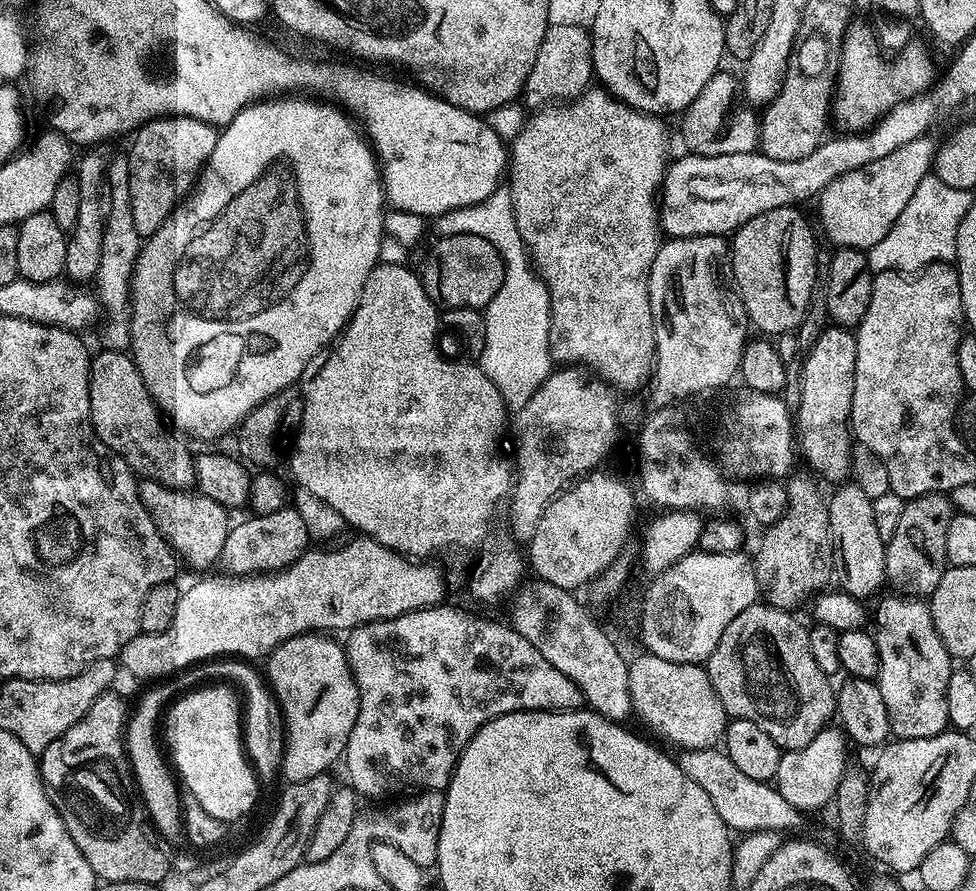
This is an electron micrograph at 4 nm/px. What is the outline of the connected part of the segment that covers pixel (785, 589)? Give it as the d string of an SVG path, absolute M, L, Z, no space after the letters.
M802 476L787 481L788 509L777 524L767 525L763 529L764 537L760 540L760 553L755 553L756 580L760 583L763 599L776 608L795 609L799 600L812 598L825 587L827 580L834 576L834 561L832 559L832 539L830 538L830 518L825 493L820 493L821 485L815 479L807 480Z

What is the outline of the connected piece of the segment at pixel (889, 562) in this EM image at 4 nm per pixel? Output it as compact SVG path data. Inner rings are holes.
M927 492L905 503L902 518L898 518L898 527L894 530L894 538L887 540L884 545L884 571L887 579L892 579L900 587L897 589L901 593L924 598L936 589L938 582L942 582L942 574L950 566L946 554L946 536L953 515L952 501L942 492Z

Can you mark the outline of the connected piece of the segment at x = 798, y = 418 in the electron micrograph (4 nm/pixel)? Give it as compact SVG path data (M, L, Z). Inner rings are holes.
M829 326L820 333L812 347L807 349L803 361L802 398L800 407L794 412L799 455L817 472L815 475L821 481L847 481L852 470L854 443L850 421L854 402L856 337L847 328Z

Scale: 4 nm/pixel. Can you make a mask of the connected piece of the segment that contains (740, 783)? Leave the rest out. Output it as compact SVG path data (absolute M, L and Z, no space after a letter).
M719 747L714 748L686 748L679 753L678 763L680 769L706 794L710 802L714 802L714 810L718 810L718 818L726 822L729 830L736 834L747 834L750 832L761 832L762 830L774 830L780 832L784 828L792 828L798 819L798 813L782 794L771 783L754 778L746 778L734 762Z

